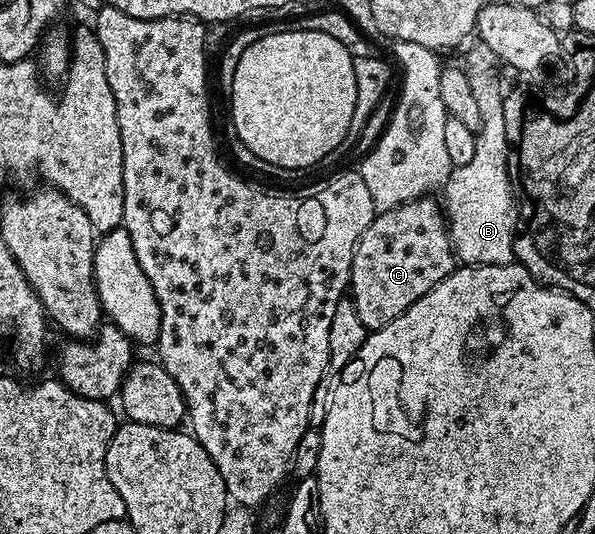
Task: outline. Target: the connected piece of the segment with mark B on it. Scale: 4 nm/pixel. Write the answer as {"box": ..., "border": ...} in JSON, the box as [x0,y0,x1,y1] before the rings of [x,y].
{"box":[443,42,518,265],"border":[[[478,42],[468,53],[465,70],[473,96],[479,106],[480,127],[476,131],[476,154],[472,160],[463,165],[452,166],[449,179],[443,186],[443,210],[451,235],[452,249],[456,258],[466,265],[508,265],[514,260],[515,231],[518,221],[518,204],[512,189],[510,179],[511,152],[508,147],[508,137],[505,131],[504,101],[505,89],[501,83],[501,63],[484,43]]]}

